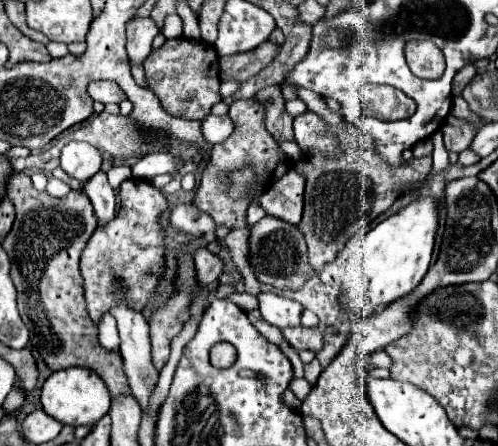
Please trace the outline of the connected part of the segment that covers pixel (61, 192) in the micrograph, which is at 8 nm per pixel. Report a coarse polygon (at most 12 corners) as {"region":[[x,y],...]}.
{"region":[[49,177],[47,193],[65,197],[71,187],[65,181]]}

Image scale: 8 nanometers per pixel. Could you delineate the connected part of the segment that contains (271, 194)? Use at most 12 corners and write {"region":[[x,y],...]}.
{"region":[[289,169],[259,197],[267,215],[297,225],[303,175]]}

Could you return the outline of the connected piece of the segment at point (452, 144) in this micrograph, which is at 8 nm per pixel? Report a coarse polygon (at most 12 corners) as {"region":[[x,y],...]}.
{"region":[[445,119],[443,141],[449,151],[461,153],[477,133],[465,119]]}

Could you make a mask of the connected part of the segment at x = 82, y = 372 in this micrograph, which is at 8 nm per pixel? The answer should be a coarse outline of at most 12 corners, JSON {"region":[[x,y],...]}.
{"region":[[95,371],[51,373],[41,389],[47,415],[93,427],[111,407]]}

